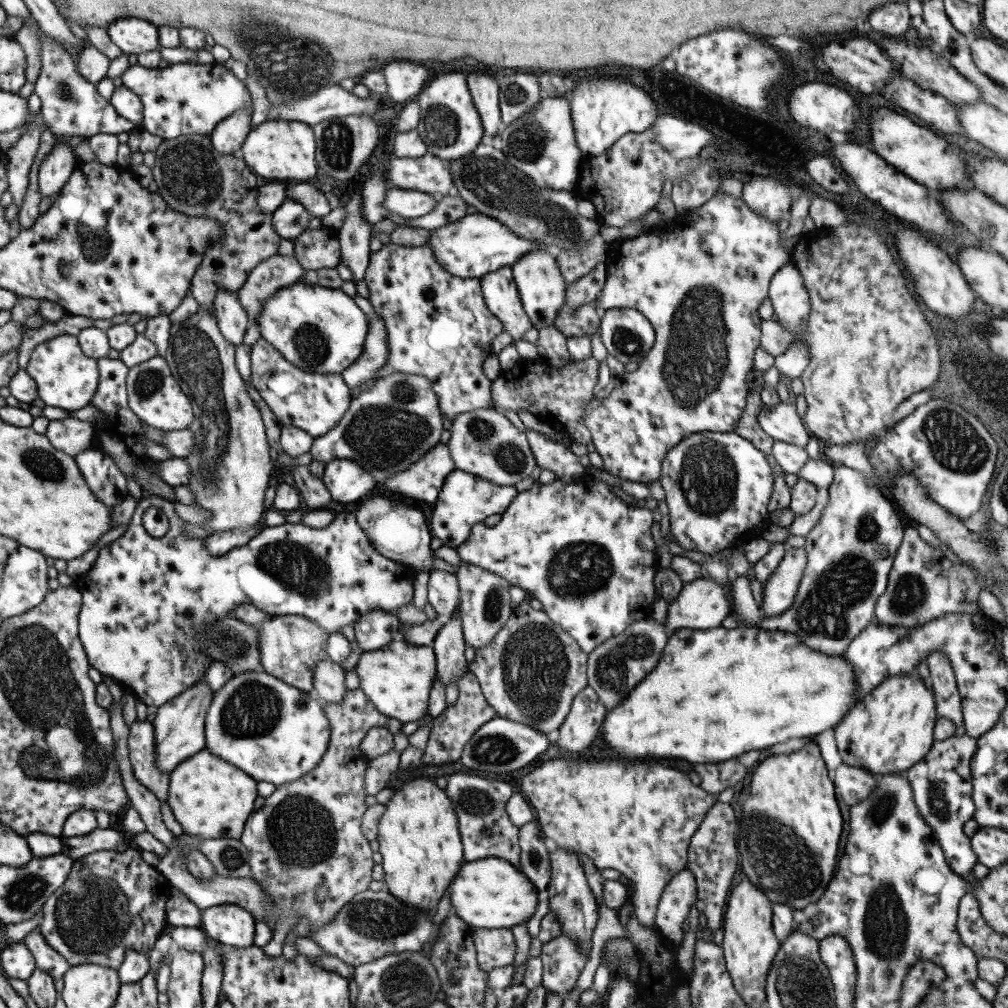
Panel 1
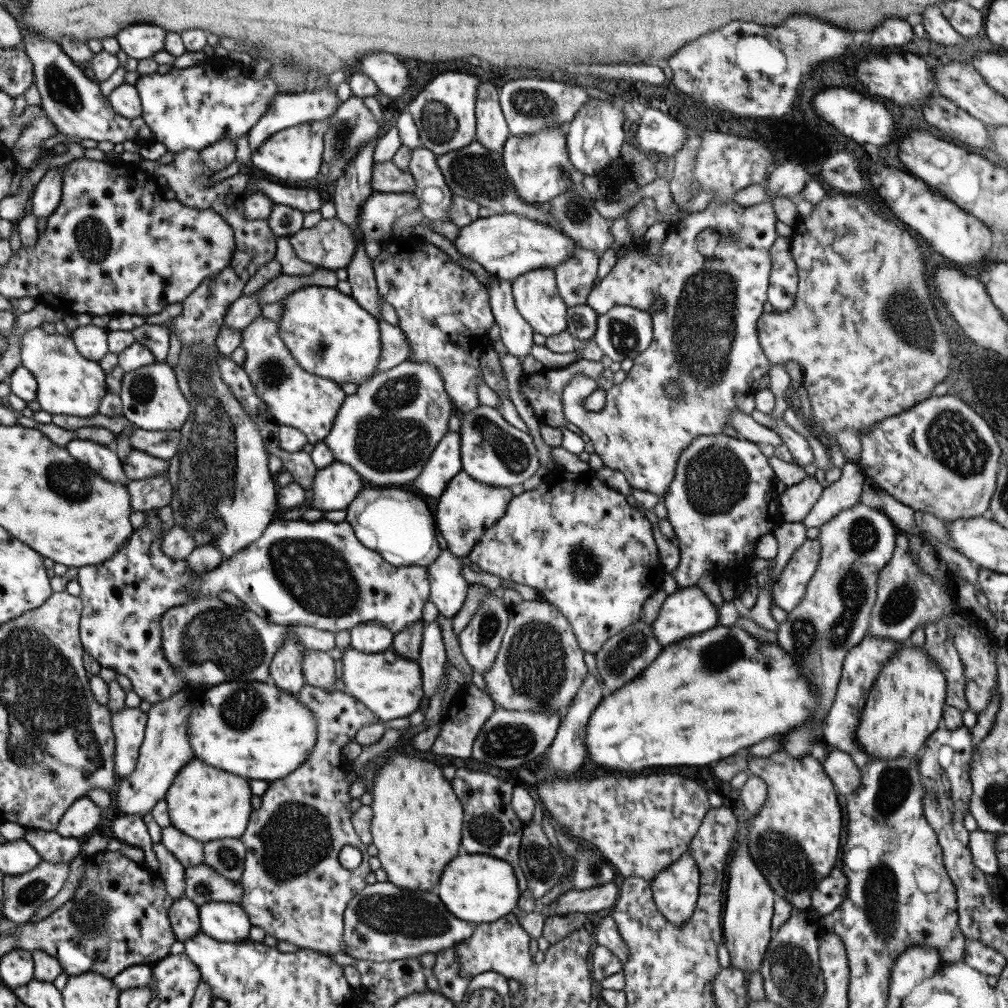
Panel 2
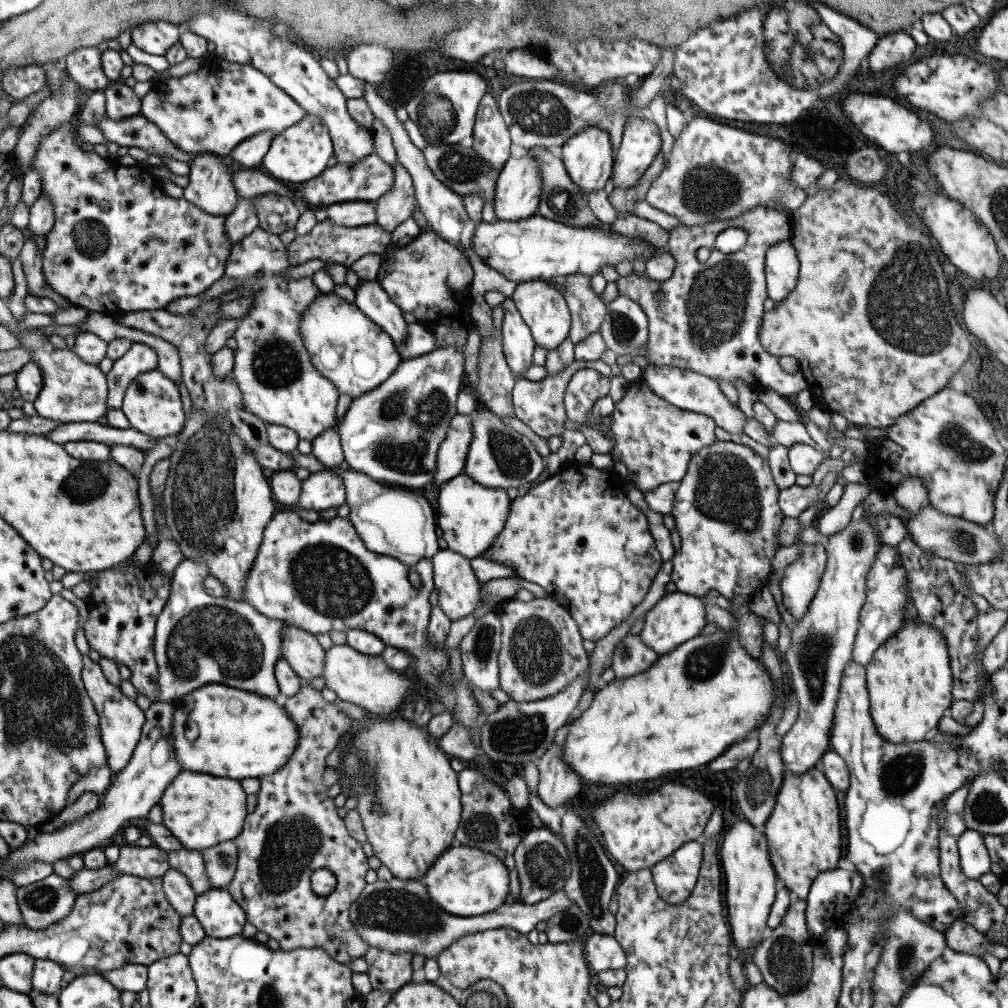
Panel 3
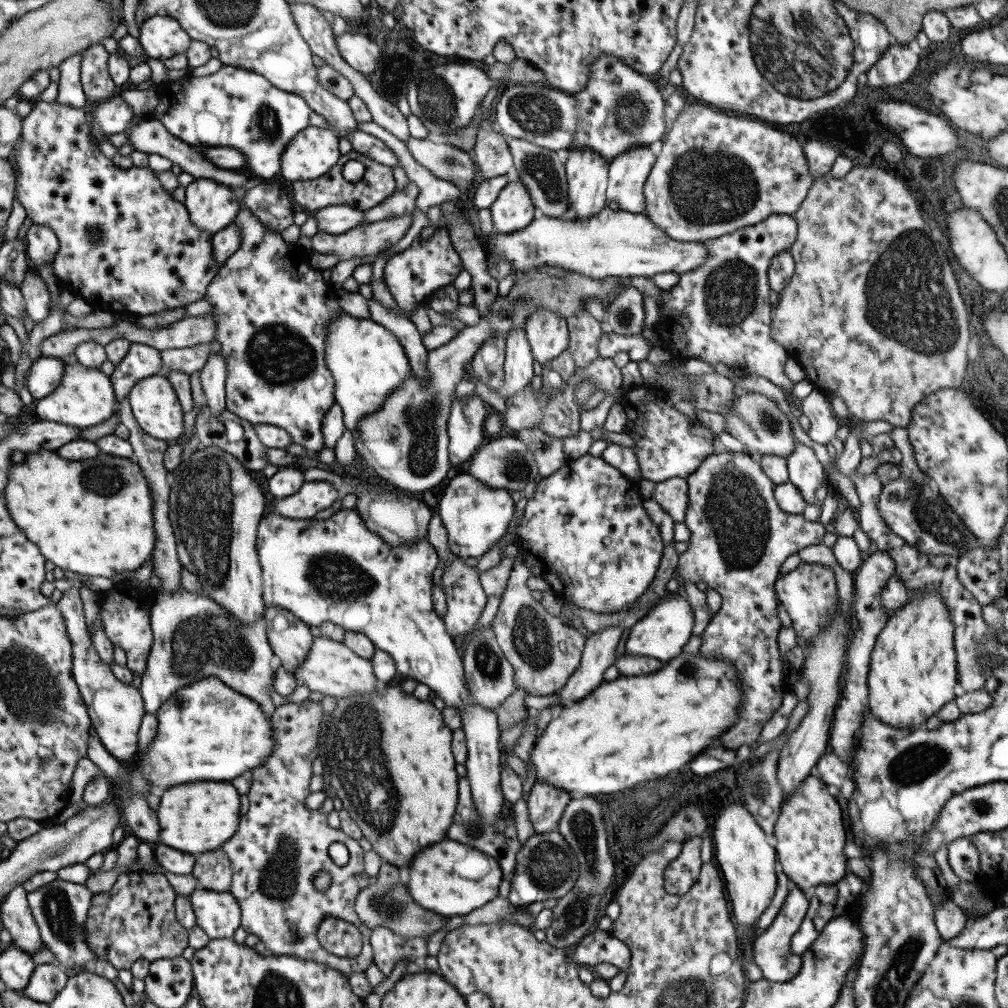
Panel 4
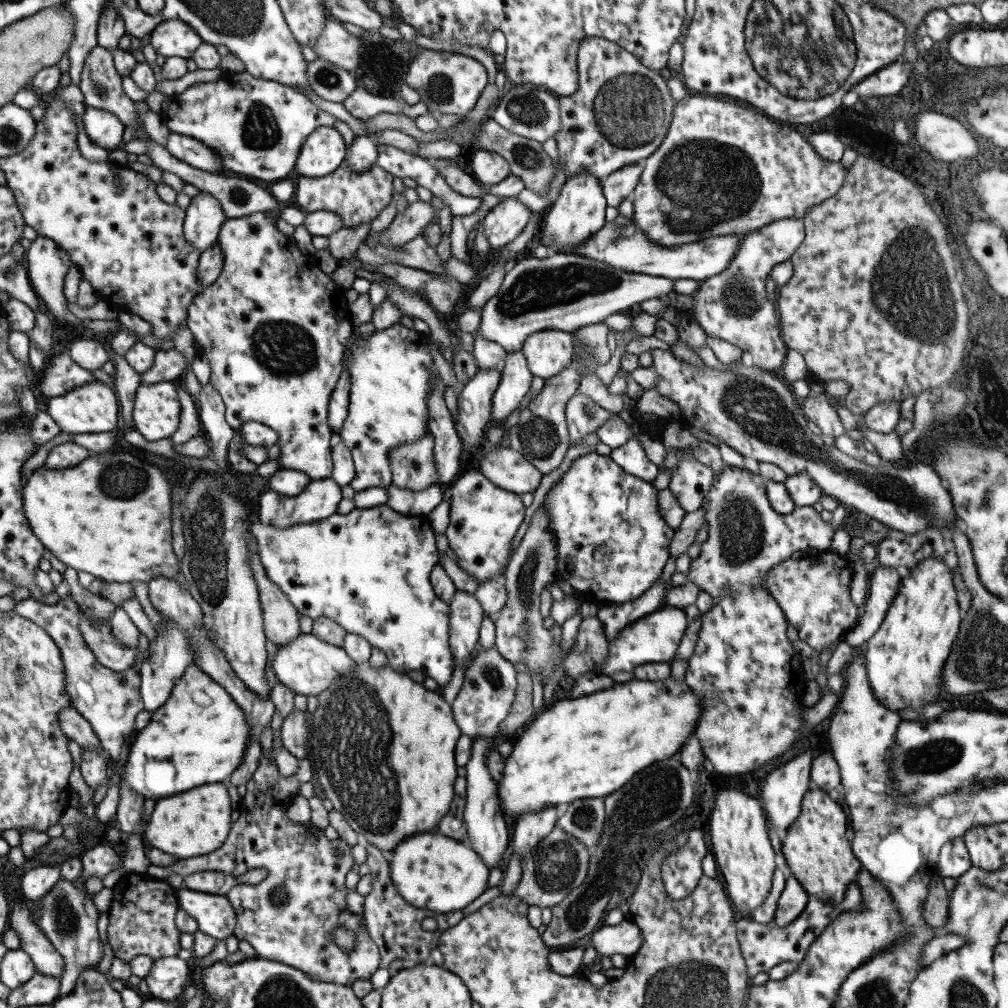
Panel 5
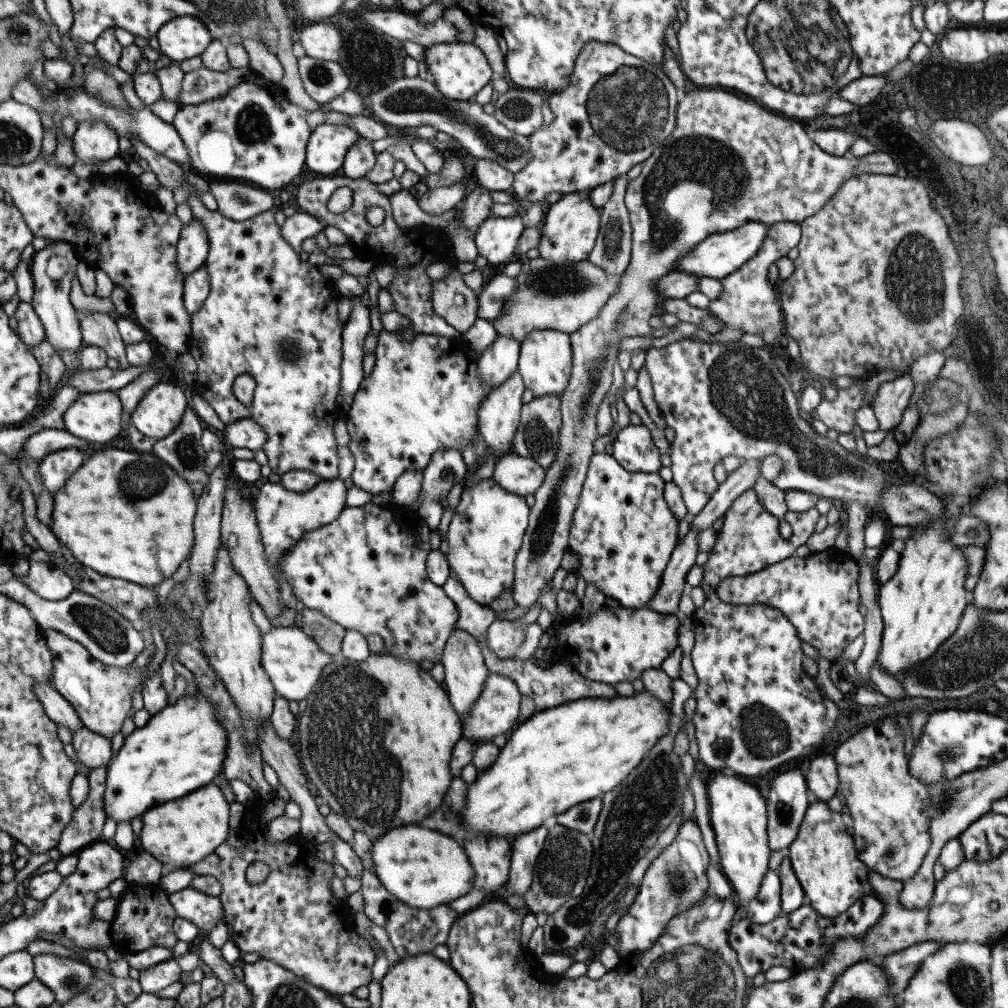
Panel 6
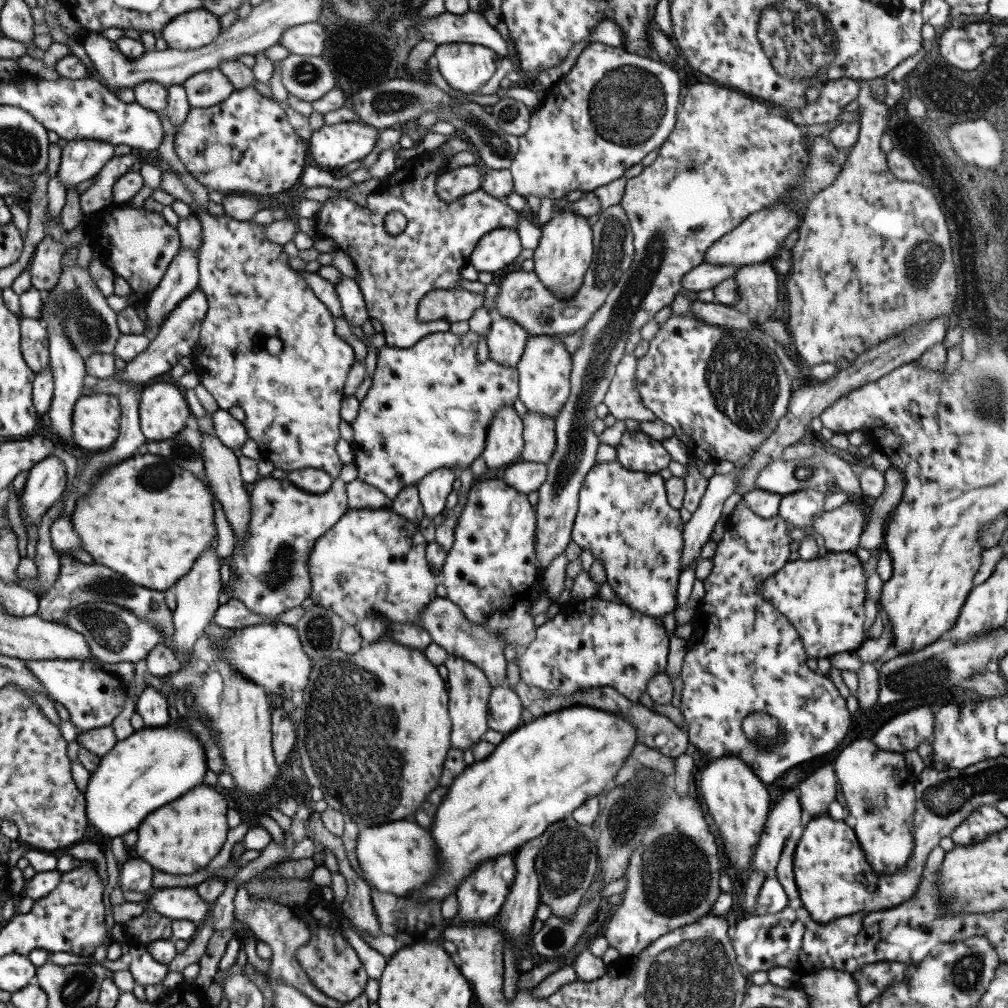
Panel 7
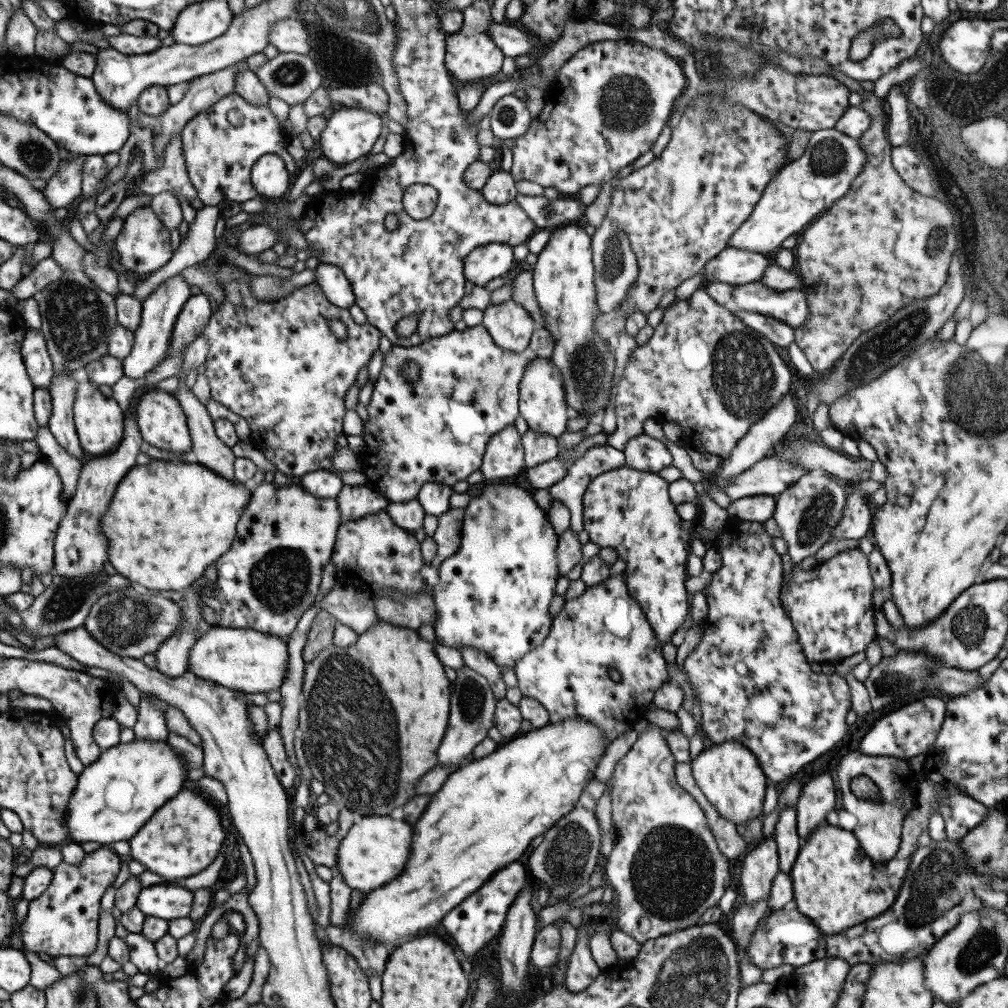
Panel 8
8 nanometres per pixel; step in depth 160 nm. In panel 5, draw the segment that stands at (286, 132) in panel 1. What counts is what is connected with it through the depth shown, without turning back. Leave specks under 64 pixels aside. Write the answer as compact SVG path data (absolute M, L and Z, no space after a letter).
M318 126L302 141L293 171L300 177L332 173L345 159L345 144L334 127Z

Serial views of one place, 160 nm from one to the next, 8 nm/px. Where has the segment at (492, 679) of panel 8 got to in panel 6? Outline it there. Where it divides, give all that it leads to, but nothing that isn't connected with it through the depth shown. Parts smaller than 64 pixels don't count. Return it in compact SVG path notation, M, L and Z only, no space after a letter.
M519 619L494 621L487 627L484 643L495 653L497 658L514 658L524 641L524 626Z

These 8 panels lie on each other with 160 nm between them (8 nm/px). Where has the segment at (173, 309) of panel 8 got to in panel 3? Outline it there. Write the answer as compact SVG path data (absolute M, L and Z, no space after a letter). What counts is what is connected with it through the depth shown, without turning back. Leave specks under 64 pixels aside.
M200 153L193 157L188 162L190 171L188 173L189 183L182 188L182 198L193 204L203 212L211 213L212 215L227 216L241 198L234 189L228 166L222 163L222 160L217 154Z

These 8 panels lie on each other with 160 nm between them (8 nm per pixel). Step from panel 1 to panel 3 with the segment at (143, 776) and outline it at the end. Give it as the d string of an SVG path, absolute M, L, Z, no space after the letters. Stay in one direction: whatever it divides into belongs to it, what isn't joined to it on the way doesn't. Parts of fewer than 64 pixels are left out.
M85 655L82 656L80 678L93 708L96 710L101 742L106 754L106 765L114 776L124 769L139 740L140 730L144 723L144 711L135 705L135 701L129 700L118 687L109 684L98 663L91 661Z

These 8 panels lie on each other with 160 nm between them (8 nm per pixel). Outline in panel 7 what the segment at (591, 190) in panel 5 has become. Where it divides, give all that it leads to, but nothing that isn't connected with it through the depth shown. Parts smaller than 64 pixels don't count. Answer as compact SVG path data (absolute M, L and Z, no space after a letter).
M569 209L557 211L540 229L541 234L532 250L533 272L541 284L559 300L573 298L583 289L583 278L592 259L592 230L587 219Z

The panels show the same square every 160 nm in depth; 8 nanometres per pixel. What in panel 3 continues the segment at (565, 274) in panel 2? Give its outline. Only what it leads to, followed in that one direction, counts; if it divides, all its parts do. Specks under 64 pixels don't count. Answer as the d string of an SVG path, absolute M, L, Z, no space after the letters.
M570 274L558 278L562 297L570 312L568 339L581 342L592 332L598 332L599 325L606 314L606 305L589 287L589 277L584 274Z

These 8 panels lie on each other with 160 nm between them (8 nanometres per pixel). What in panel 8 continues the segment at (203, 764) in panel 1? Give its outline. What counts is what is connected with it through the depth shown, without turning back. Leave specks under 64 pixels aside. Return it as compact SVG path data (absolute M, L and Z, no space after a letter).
M181 790L128 840L128 854L132 860L147 866L149 872L159 874L167 883L186 879L209 866L223 848L227 834L221 826L220 818L217 805L209 802L199 792Z

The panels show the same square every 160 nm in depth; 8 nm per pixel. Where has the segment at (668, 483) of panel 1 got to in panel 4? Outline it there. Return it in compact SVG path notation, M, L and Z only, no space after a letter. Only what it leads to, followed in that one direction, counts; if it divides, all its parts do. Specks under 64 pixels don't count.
M745 452L711 453L697 466L687 481L687 506L683 524L691 533L687 540L687 550L678 556L676 576L686 582L703 583L721 596L718 615L708 622L700 634L701 644L698 651L705 658L721 659L736 670L740 680L742 704L738 712L738 720L730 726L713 746L735 752L739 746L750 746L759 738L761 728L771 715L779 708L781 697L791 692L791 686L784 681L781 674L780 654L777 651L777 632L781 625L777 618L777 603L775 603L774 582L778 577L779 566L784 560L809 544L819 544L821 537L827 531L818 521L807 521L801 514L787 514L775 502L774 485L764 474L764 470L751 460Z

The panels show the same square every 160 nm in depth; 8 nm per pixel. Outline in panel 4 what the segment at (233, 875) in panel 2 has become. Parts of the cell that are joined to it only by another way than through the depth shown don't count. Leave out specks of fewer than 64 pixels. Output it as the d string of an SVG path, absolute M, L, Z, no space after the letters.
M219 848L195 856L190 875L196 889L226 892L230 888L232 868L227 855Z

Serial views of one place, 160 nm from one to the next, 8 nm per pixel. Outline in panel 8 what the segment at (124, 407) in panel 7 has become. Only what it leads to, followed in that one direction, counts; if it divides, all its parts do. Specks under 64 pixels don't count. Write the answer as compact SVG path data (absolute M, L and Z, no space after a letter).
M132 409L123 412L123 438L114 452L94 457L87 464L83 464L80 474L76 479L76 489L66 501L66 509L63 518L55 530L53 540L53 566L54 574L62 577L80 577L87 573L103 571L103 563L107 557L107 542L103 534L99 532L99 516L107 510L109 498L117 486L117 482L123 478L123 474L133 468L135 456L139 451L142 438L135 426Z

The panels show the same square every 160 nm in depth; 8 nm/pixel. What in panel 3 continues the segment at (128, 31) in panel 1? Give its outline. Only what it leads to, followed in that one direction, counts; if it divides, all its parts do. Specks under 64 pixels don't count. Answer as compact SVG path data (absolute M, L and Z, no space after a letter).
M159 20L155 22L143 22L129 29L130 43L146 54L164 56L168 48L178 41L180 32L179 27L170 22L159 22Z

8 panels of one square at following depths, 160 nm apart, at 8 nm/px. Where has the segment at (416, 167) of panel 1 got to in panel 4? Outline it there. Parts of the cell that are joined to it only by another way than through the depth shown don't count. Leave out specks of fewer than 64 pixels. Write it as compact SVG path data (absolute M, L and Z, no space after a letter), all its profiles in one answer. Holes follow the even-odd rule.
M351 150L345 155L341 155L337 162L331 168L322 174L319 178L306 181L290 181L286 184L288 194L297 202L303 211L312 213L318 209L327 206L347 205L353 210L365 211L369 208L374 208L379 205L384 198L387 198L396 188L394 178L392 177L392 170L388 166L379 164L371 158L367 158L358 152ZM347 160L357 160L364 166L364 173L362 177L355 182L345 181L341 177L341 167Z

